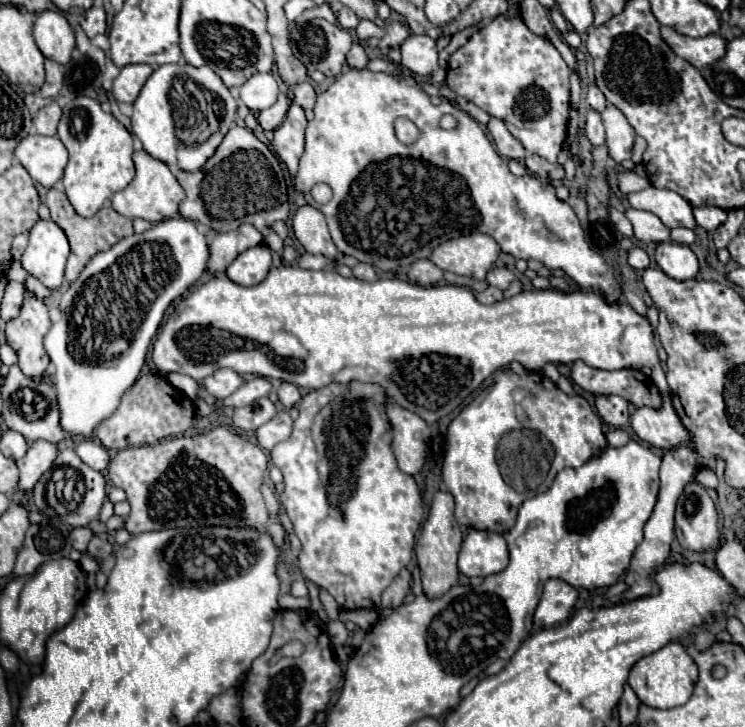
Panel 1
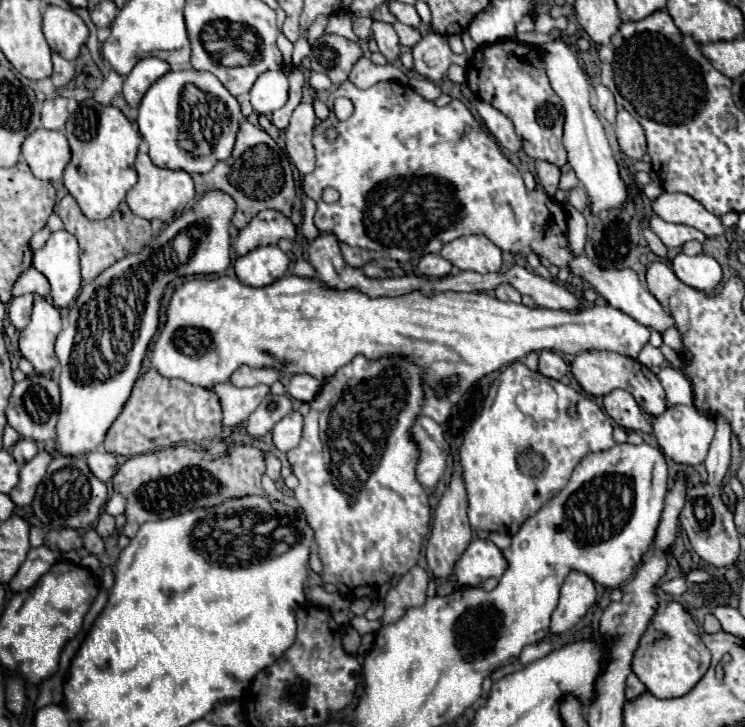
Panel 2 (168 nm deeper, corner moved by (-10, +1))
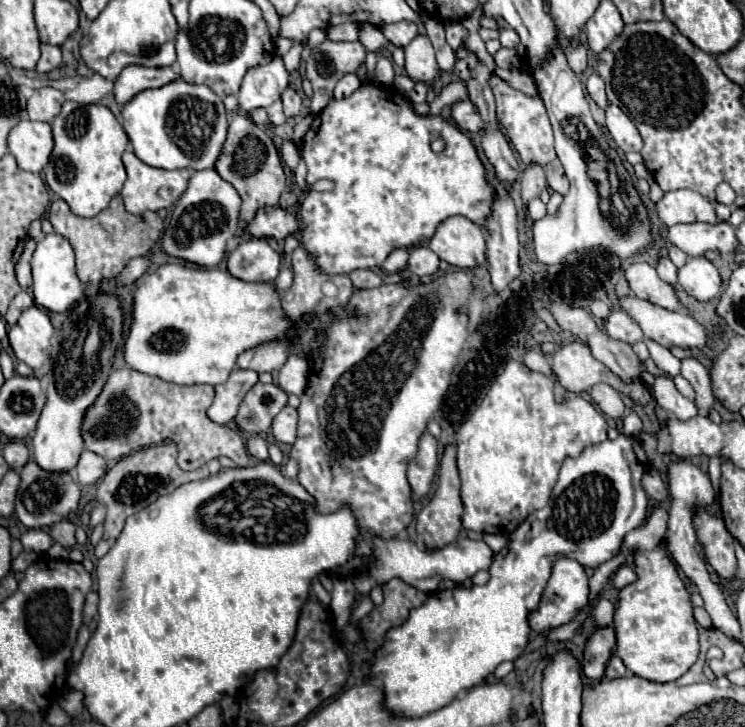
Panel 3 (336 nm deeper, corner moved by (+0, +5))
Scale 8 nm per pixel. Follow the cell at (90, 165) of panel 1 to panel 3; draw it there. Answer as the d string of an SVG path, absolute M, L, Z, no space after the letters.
M66 101L52 123L52 133L54 151L50 163L44 167L48 187L70 205L72 213L80 217L98 215L108 207L110 199L120 193L126 181L126 169L122 163L122 153L128 145L126 131L108 107L100 103L80 105Z

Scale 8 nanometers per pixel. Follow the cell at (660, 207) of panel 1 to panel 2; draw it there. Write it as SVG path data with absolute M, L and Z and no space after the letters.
M664 191L652 203L652 207L654 207L654 213L668 223L690 225L690 227L706 233L708 237L724 235L724 225L722 225L720 217L706 211L706 207L700 201L692 199L686 193L666 193Z

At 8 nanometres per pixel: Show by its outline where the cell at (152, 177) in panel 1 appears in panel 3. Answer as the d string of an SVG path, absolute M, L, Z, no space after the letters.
M126 151L122 159L124 159L124 165L126 165L126 171L128 171L128 179L126 179L120 195L124 199L126 211L132 213L132 215L142 215L144 211L170 209L178 201L178 197L184 193L184 189L188 187L188 179L190 179L190 171L188 169L166 171L166 169L150 167L146 163L142 163L132 151Z

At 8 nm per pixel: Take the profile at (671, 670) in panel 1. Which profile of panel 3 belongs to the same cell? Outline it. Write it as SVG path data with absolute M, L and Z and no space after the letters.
M664 545L646 553L636 553L634 571L638 573L638 581L620 591L614 613L616 655L624 661L628 671L646 681L676 681L698 659L698 623L692 615L690 593L678 577L674 563L666 557Z

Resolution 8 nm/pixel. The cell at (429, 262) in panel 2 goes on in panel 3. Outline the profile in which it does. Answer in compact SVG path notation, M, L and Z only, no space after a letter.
M420 245L414 247L410 251L410 259L408 259L408 267L412 273L416 273L418 277L430 277L438 271L438 255L434 255L434 251L430 251L430 247Z

